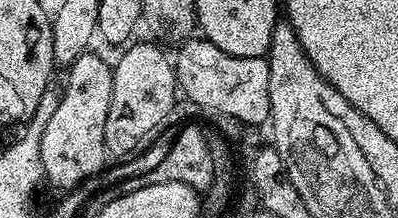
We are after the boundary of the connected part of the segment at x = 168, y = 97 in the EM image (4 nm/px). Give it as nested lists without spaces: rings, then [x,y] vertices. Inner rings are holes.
[[[155,42],[136,43],[123,48],[124,56],[112,67],[112,88],[110,89],[110,113],[106,113],[106,149],[108,159],[124,159],[135,151],[140,151],[148,143],[148,138],[163,125],[178,100],[176,69],[171,58],[164,56],[165,48]]]

